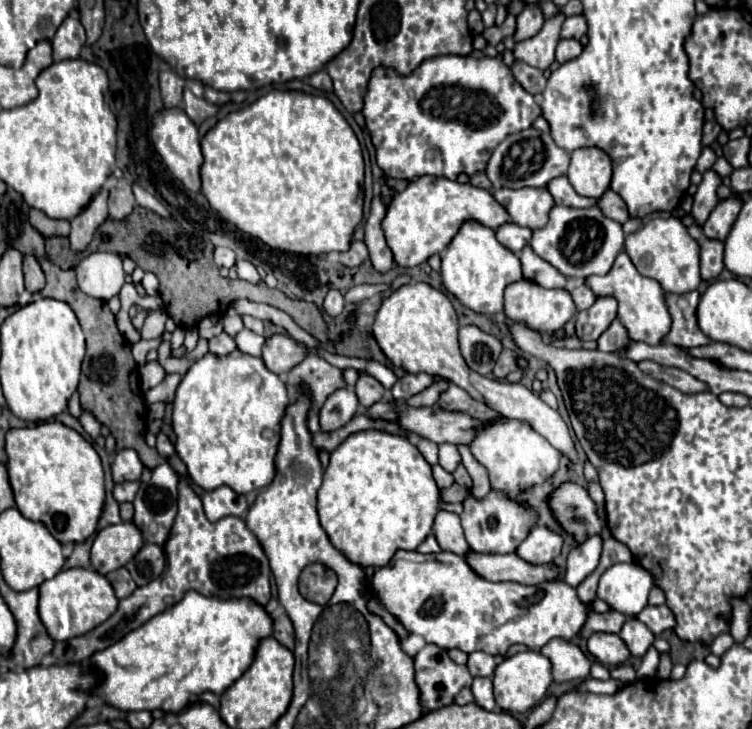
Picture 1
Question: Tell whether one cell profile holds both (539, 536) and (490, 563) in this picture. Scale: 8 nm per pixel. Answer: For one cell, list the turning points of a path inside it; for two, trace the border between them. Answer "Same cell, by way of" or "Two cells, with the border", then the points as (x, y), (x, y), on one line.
Two cells, with the border (515, 553), (520, 558), (522, 558), (522, 560), (528, 562), (528, 564), (553, 564)

